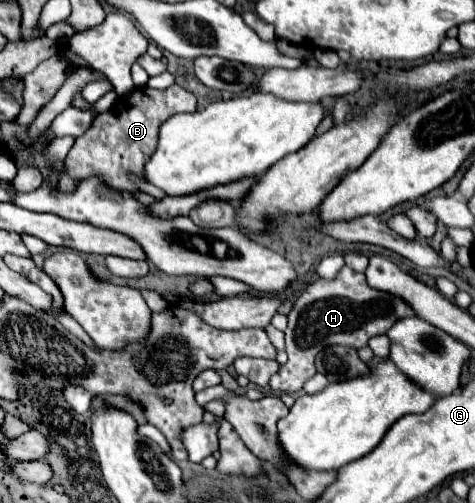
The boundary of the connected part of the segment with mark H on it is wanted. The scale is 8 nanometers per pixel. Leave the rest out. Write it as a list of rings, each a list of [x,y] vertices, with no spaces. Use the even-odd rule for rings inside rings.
[[[342,267],[334,281],[316,279],[306,287],[306,291],[296,299],[290,315],[286,335],[288,361],[278,373],[270,377],[270,387],[280,393],[302,391],[306,379],[316,373],[314,357],[328,345],[344,345],[360,349],[374,335],[384,335],[398,319],[412,317],[414,311],[398,299],[396,295],[376,291],[368,287],[364,273],[356,273],[350,267]]]

